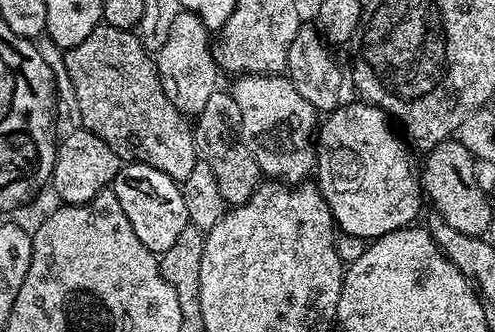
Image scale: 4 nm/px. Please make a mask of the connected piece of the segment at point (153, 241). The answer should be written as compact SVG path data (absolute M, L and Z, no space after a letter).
M146 163L123 165L114 178L112 190L136 237L140 237L140 242L159 257L175 243L176 237L180 237L180 232L190 222L179 180L160 173L160 169L152 169Z

